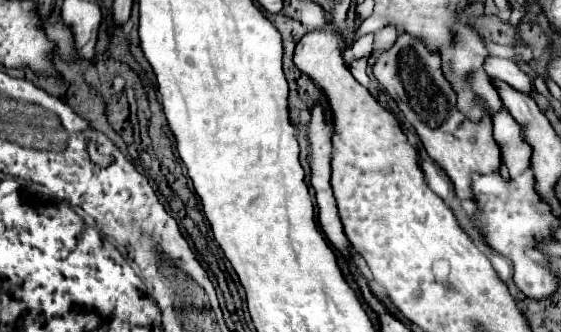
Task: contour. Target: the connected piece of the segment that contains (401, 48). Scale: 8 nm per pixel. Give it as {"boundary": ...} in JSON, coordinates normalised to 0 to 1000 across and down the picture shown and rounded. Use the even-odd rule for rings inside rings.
{"boundary":[[[711,105],[704,136],[672,172],[665,226],[704,298],[722,358],[740,383],[765,473],[779,485],[804,533],[815,593],[822,605],[840,605],[847,599],[840,575],[843,533],[872,515],[889,515],[893,461],[875,407],[872,358],[840,370],[818,340],[811,280],[804,274],[800,250],[793,250],[783,202],[786,178],[779,160],[761,154],[754,130],[747,130],[747,117],[736,117],[733,105]]]}

